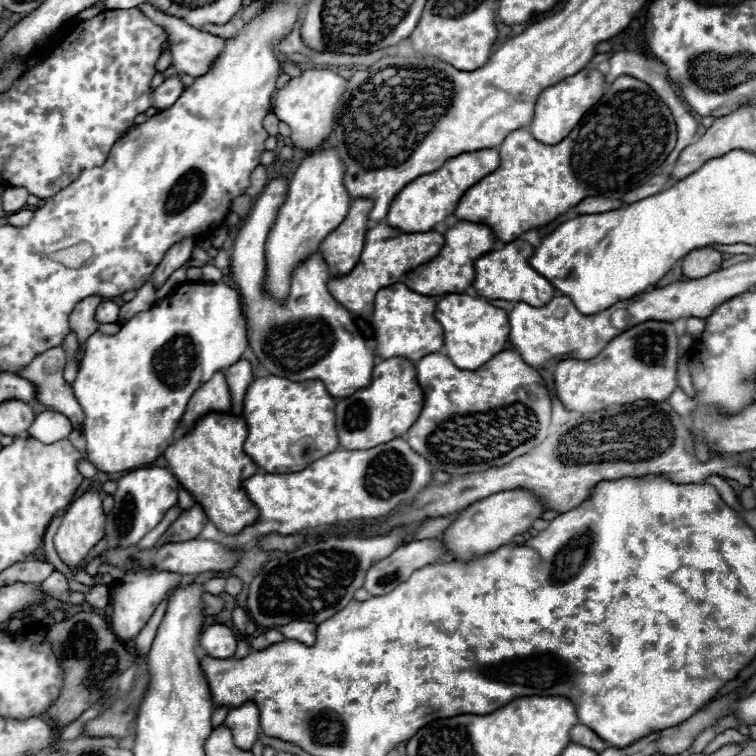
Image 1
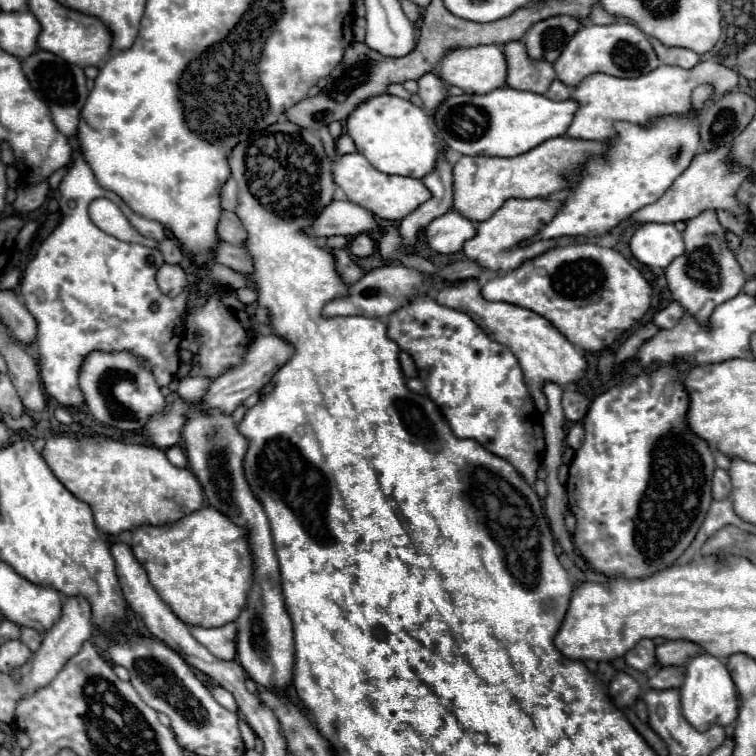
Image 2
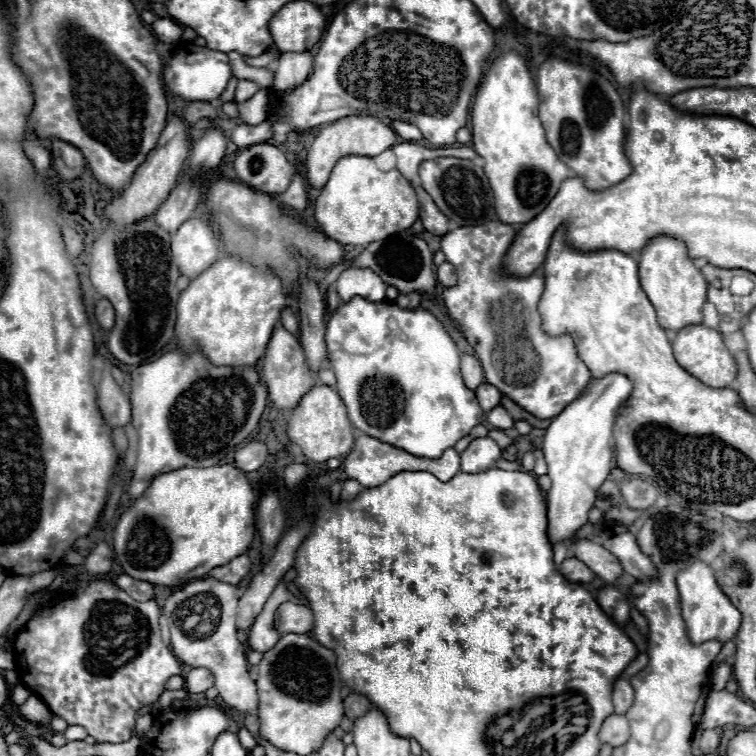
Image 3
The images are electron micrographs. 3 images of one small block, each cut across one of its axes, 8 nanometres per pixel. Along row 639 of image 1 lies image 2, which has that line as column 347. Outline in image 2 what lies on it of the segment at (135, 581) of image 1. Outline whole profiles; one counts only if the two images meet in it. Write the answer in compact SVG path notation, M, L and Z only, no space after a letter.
M382 94L360 104L344 124L346 134L354 140L358 152L380 172L424 178L438 162L442 144L432 130L430 116L410 100Z

